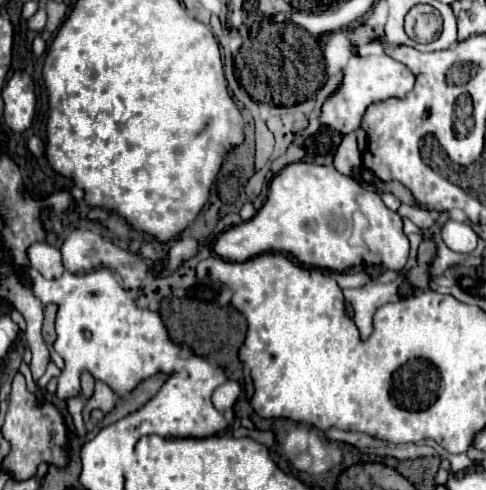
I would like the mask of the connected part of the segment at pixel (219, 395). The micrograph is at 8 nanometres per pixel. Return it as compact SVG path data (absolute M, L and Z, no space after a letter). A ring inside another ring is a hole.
M226 381L226 383L222 383L222 385L214 391L212 403L214 403L214 407L216 407L218 411L224 411L224 409L228 409L228 407L234 405L234 401L238 399L238 395L240 395L240 385L238 385L236 381Z

